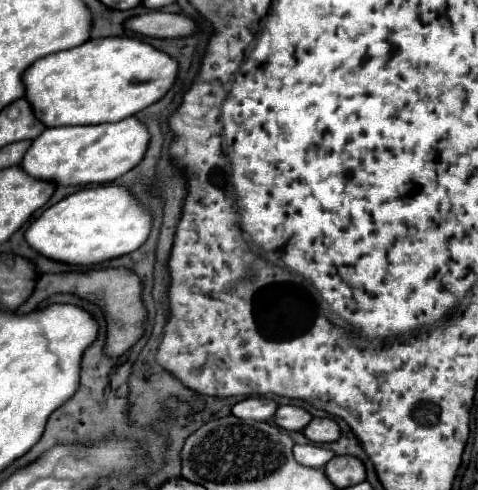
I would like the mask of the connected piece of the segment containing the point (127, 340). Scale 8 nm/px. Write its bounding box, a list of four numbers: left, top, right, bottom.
[16,267,148,357]

